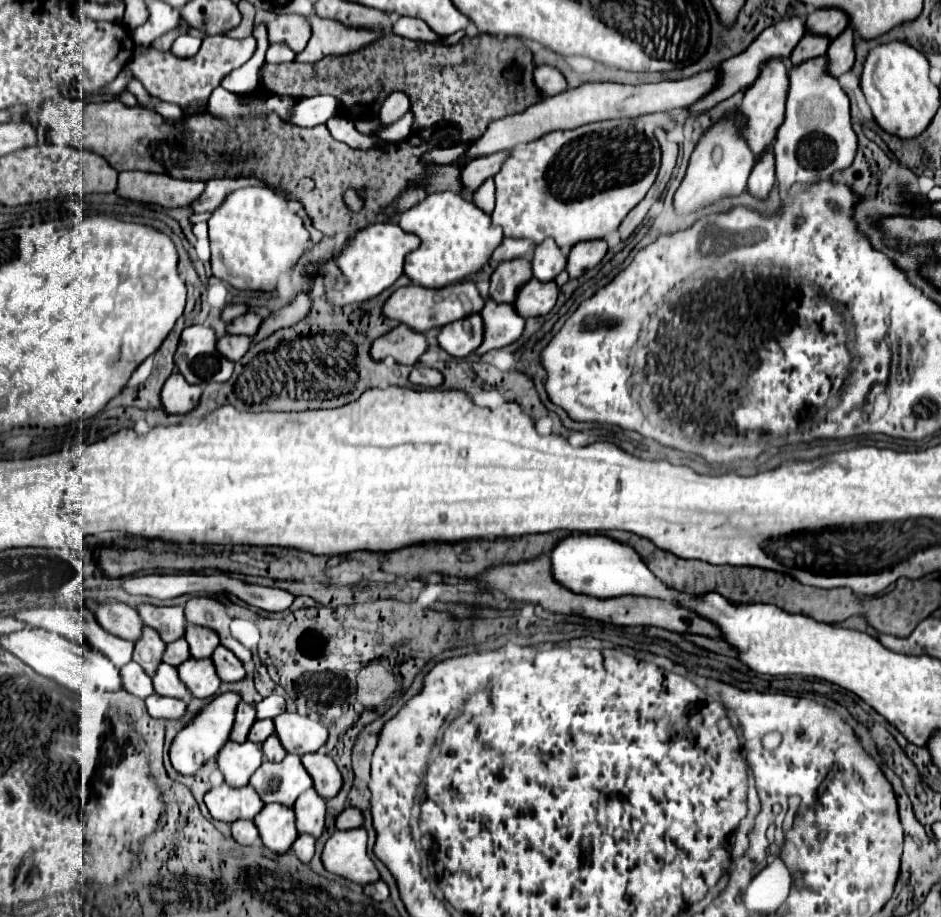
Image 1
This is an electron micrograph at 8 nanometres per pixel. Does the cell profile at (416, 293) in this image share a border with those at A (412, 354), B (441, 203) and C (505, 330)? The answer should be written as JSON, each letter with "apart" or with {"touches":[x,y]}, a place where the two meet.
{"A":{"touches":[411,327]},"B":{"touches":[437,287]},"C":{"touches":[484,305]}}

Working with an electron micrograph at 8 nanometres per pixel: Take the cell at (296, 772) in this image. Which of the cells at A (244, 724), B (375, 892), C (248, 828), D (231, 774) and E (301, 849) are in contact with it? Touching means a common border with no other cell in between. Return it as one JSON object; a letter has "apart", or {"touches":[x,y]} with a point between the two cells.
{"A":"apart","B":"apart","C":"apart","D":{"touches":[254,771]},"E":"apart"}

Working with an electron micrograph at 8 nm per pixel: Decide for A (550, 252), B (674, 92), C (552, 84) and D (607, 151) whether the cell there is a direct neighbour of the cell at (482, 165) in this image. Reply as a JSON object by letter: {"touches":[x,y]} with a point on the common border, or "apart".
{"A":"apart","B":{"touches":[490,153]},"C":"apart","D":{"touches":[503,163]}}

